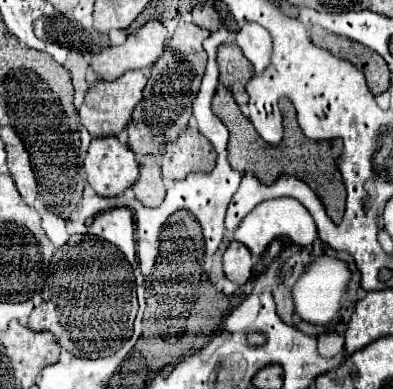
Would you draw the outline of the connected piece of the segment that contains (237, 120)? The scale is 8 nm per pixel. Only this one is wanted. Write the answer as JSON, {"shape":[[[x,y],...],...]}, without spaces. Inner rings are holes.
{"shape":[[[219,85],[217,93],[213,97],[213,113],[229,129],[229,147],[227,147],[227,151],[229,151],[231,167],[239,173],[253,173],[265,185],[273,185],[281,175],[293,175],[293,177],[305,181],[317,193],[317,197],[323,201],[323,205],[327,209],[327,215],[335,223],[339,223],[343,219],[343,211],[345,211],[345,185],[343,185],[341,173],[337,169],[337,157],[341,155],[341,139],[311,141],[303,135],[303,131],[297,123],[295,107],[293,105],[285,107],[285,111],[287,111],[283,115],[285,137],[279,145],[269,145],[259,137],[255,127],[241,113],[241,109],[233,101],[229,89]]]}

